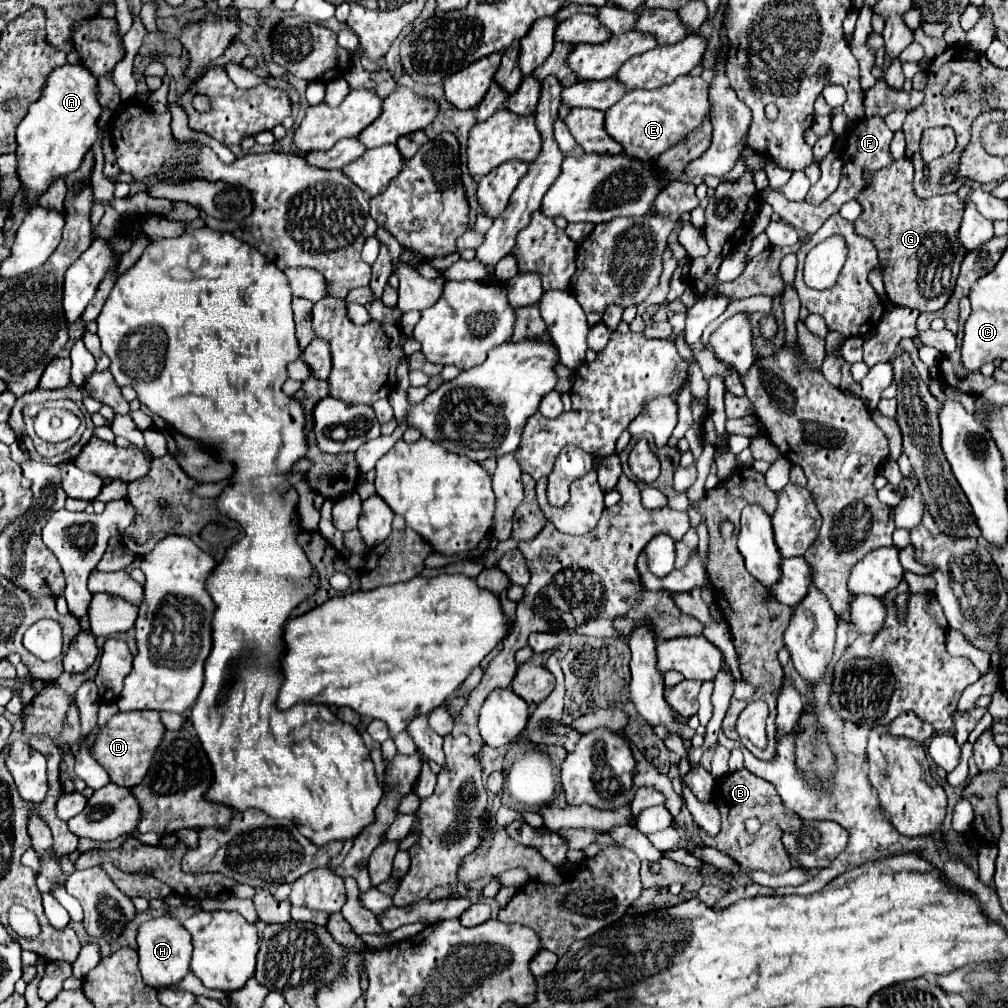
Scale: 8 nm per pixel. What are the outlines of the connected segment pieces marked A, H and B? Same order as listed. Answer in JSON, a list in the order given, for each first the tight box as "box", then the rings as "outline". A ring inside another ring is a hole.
[{"box":[16,63,102,199],"outline":[[[84,63],[56,67],[42,89],[42,97],[30,105],[28,115],[16,129],[18,175],[22,187],[32,199],[40,197],[54,177],[66,177],[76,171],[98,139],[98,121],[102,105],[98,101],[98,79]]]},{"box":[138,917,192,989],"outline":[[[158,917],[146,921],[138,931],[138,955],[140,955],[140,973],[148,987],[166,989],[178,985],[190,971],[192,943],[190,933],[174,917]]]},{"box":[666,769,802,889],"outline":[[[740,769],[740,771],[734,771],[734,773],[722,775],[716,781],[712,803],[720,811],[722,831],[720,831],[720,837],[710,837],[702,827],[698,827],[700,845],[702,847],[716,847],[724,855],[732,857],[740,865],[740,871],[722,871],[722,869],[718,869],[714,865],[708,865],[708,863],[700,861],[698,857],[694,857],[688,851],[672,851],[672,853],[666,853],[666,857],[670,857],[676,863],[682,863],[682,865],[686,865],[690,869],[696,869],[700,875],[718,877],[718,879],[730,883],[728,889],[736,889],[736,887],[742,887],[742,885],[752,885],[754,881],[752,881],[748,871],[766,871],[770,875],[780,875],[780,873],[786,873],[792,867],[780,837],[782,837],[784,831],[800,829],[802,821],[800,821],[800,817],[796,817],[796,813],[792,813],[780,801],[780,795],[776,793],[776,789],[772,789],[772,785],[768,785],[768,781],[756,777],[754,773],[748,773],[748,769]],[[748,817],[756,817],[762,823],[760,831],[754,833],[754,835],[746,833],[746,829],[744,829],[744,821]]]}]

